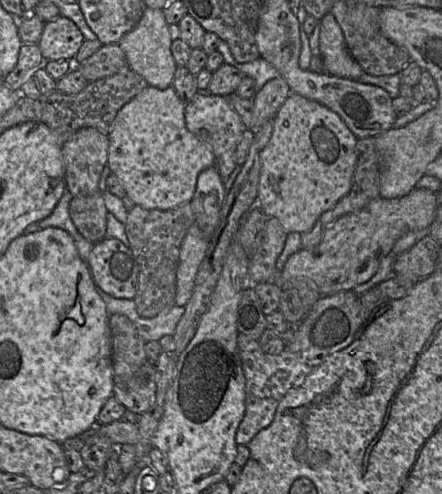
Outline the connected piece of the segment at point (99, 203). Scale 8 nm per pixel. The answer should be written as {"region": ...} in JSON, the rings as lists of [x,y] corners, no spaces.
{"region":[[[102,193],[74,196],[69,206],[69,214],[76,229],[92,243],[105,238],[107,213]]]}

